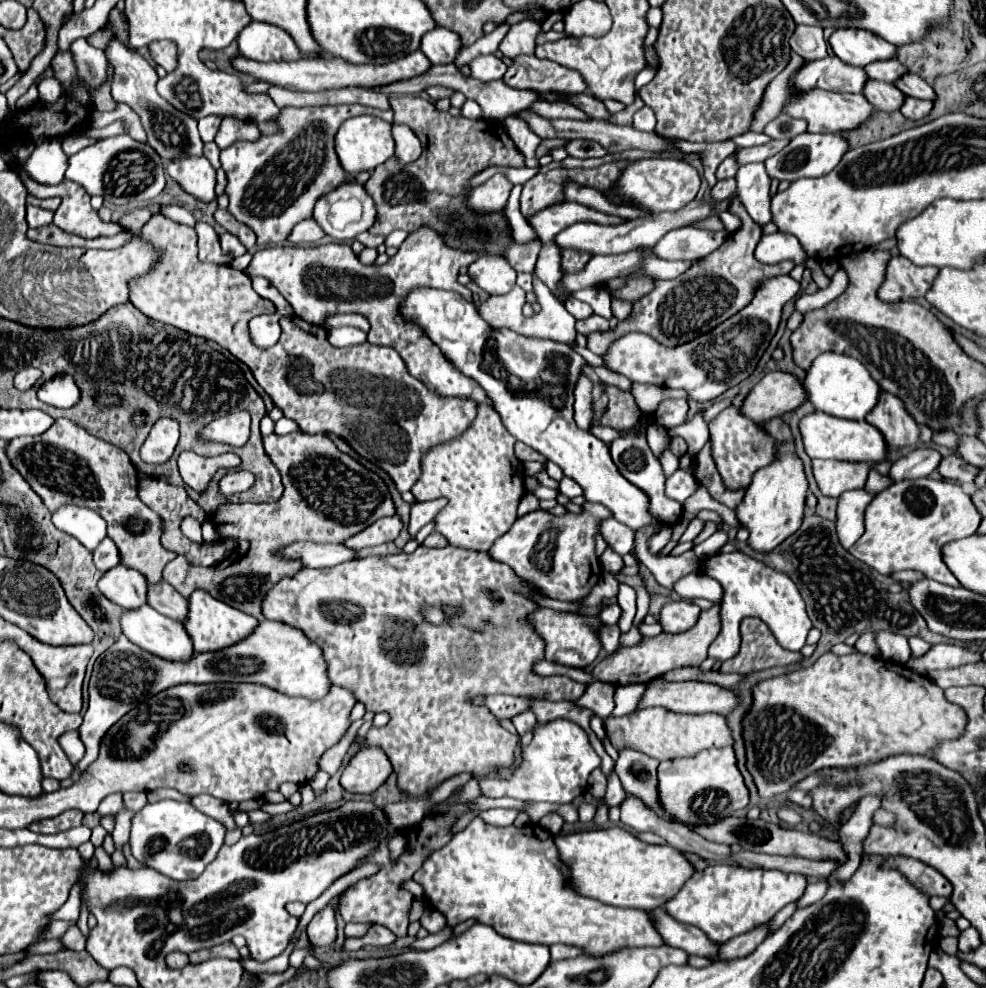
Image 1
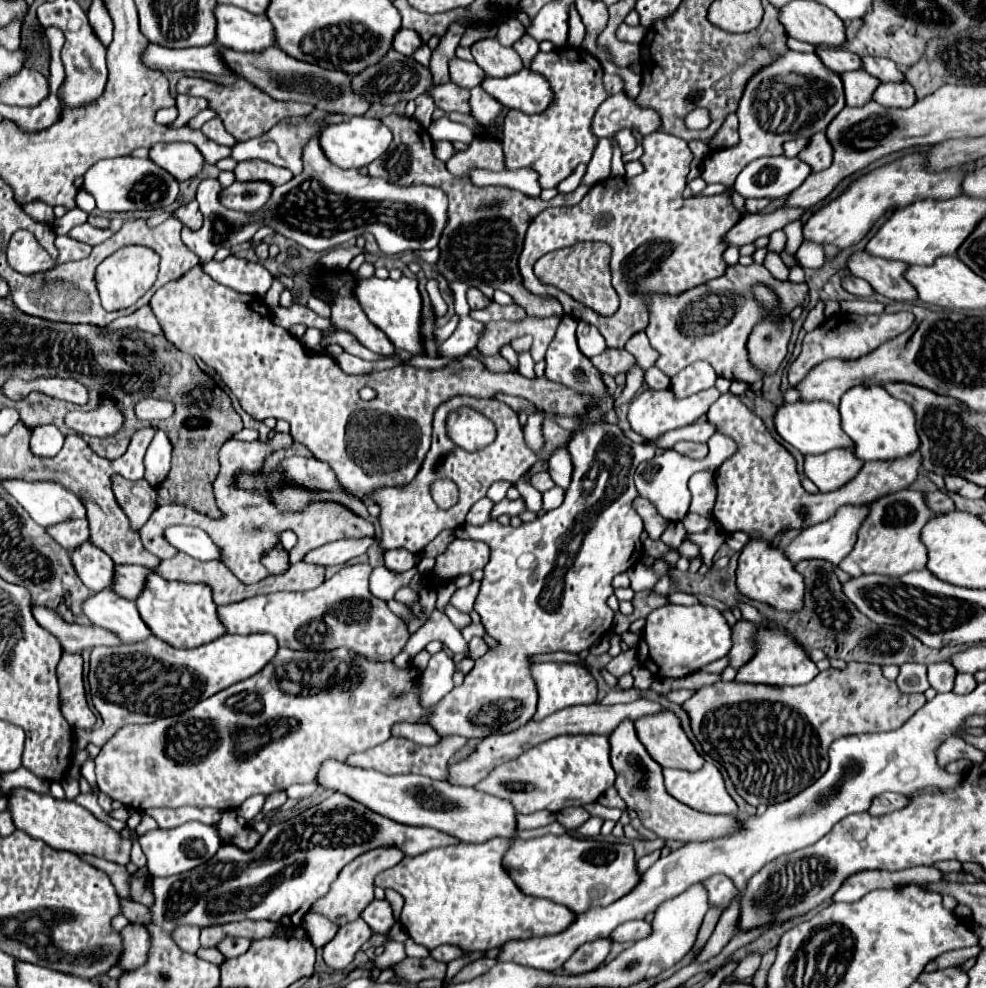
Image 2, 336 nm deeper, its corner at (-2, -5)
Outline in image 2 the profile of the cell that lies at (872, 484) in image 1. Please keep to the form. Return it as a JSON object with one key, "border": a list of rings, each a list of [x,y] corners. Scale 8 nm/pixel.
{"border":[[[854,387],[840,401],[842,429],[854,441],[854,455],[862,461],[890,461],[918,451],[916,413],[910,405],[894,399],[884,387]]]}

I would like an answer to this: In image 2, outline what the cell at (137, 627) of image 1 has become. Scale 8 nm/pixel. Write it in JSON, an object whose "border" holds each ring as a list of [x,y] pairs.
{"border":[[[102,589],[90,595],[82,603],[82,611],[92,621],[92,625],[116,633],[124,643],[144,641],[152,635],[152,631],[140,619],[134,601],[118,597],[112,589]]]}

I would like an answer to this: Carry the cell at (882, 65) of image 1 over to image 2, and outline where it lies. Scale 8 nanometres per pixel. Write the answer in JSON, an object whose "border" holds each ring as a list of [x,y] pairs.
{"border":[[[816,47],[818,57],[822,63],[832,69],[834,73],[846,73],[846,71],[856,71],[862,67],[862,61],[856,53],[844,51],[840,47]]]}

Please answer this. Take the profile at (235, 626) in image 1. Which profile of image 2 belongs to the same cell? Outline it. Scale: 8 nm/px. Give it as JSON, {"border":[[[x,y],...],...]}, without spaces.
{"border":[[[150,573],[150,577],[146,577],[142,593],[136,599],[136,607],[142,621],[152,629],[152,635],[178,649],[200,647],[224,635],[216,605],[212,601],[212,591],[202,583],[188,585],[180,581],[166,581],[158,573]]]}

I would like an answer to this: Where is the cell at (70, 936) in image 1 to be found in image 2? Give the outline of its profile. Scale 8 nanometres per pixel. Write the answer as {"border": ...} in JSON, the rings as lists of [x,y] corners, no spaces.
{"border":[[[128,925],[120,933],[124,939],[124,953],[122,953],[120,967],[128,971],[142,967],[148,961],[148,953],[150,953],[148,929],[144,925]]]}

